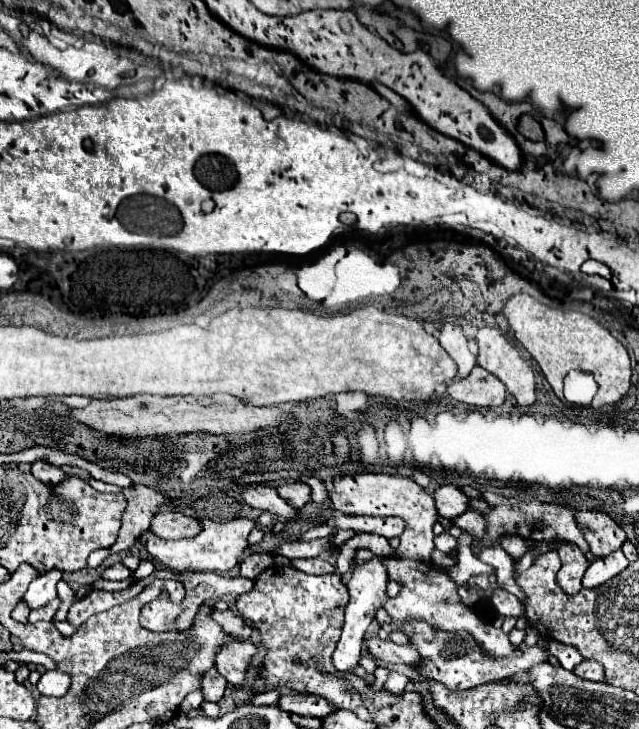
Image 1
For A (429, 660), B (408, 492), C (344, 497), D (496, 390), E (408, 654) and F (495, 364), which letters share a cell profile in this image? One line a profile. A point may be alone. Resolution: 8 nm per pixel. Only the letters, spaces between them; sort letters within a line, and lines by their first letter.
A
B C
D
E
F

